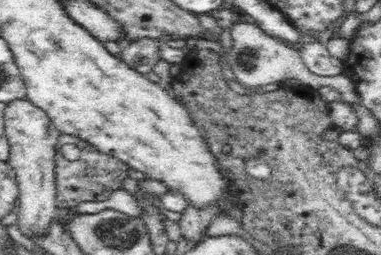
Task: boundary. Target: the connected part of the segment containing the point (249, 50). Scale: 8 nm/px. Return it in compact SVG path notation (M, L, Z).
M236 19L234 25L230 28L230 35L233 41L233 46L228 52L230 69L238 83L244 88L258 88L268 84L278 84L285 80L296 79L300 84L309 86L314 90L321 87L330 87L341 94L340 101L348 102L348 104L361 104L361 99L355 91L355 86L352 80L346 75L336 75L335 77L321 77L320 75L312 74L308 66L303 62L299 50L281 38L268 35L262 27L256 23L243 22Z

